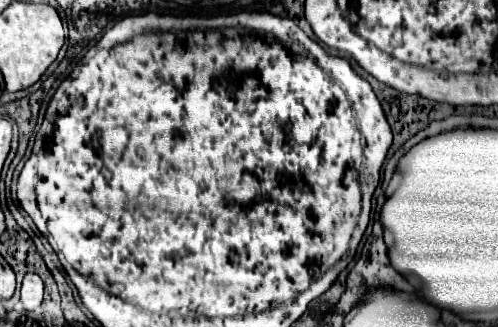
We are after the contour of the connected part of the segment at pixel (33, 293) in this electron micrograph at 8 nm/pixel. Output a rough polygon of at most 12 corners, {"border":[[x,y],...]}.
{"border":[[28,273],[22,281],[22,303],[26,311],[40,307],[44,283]]}

